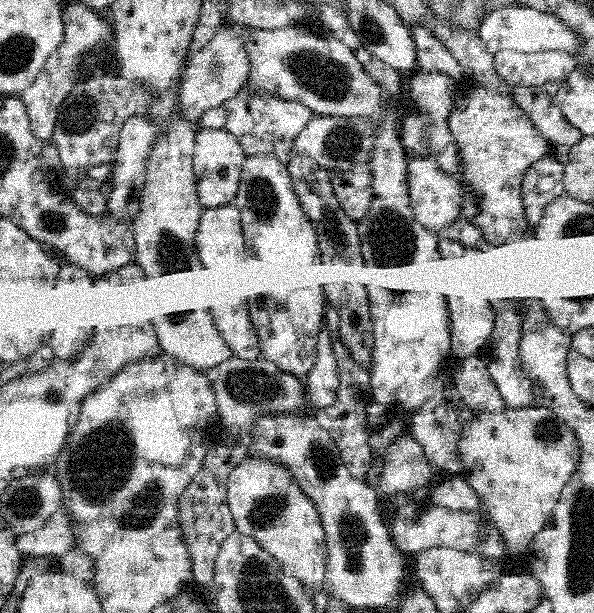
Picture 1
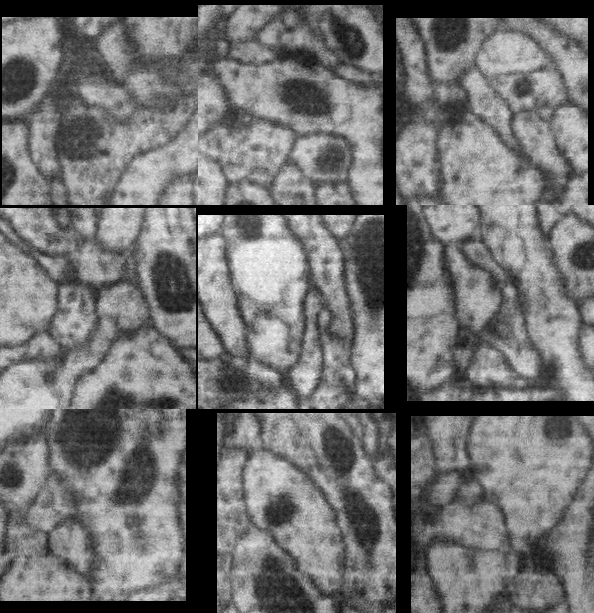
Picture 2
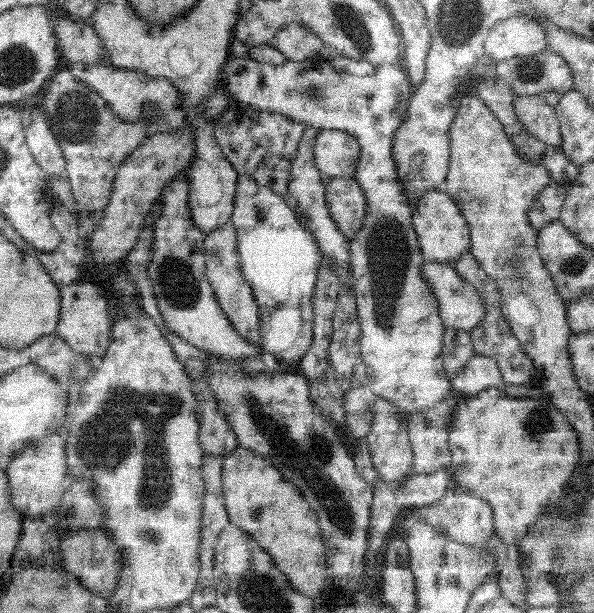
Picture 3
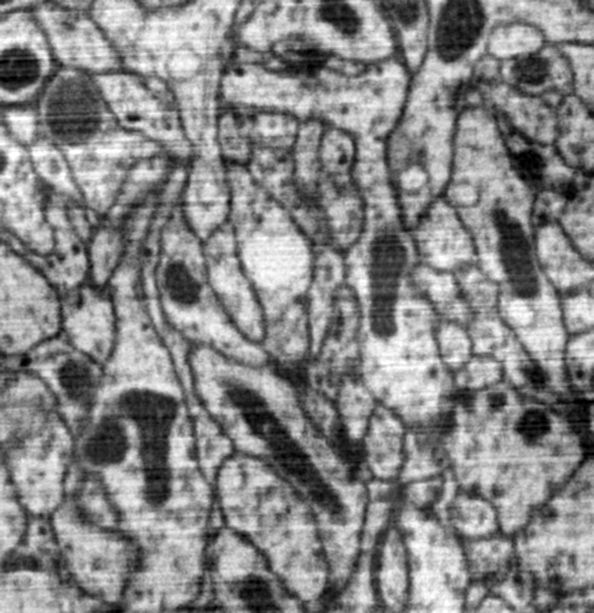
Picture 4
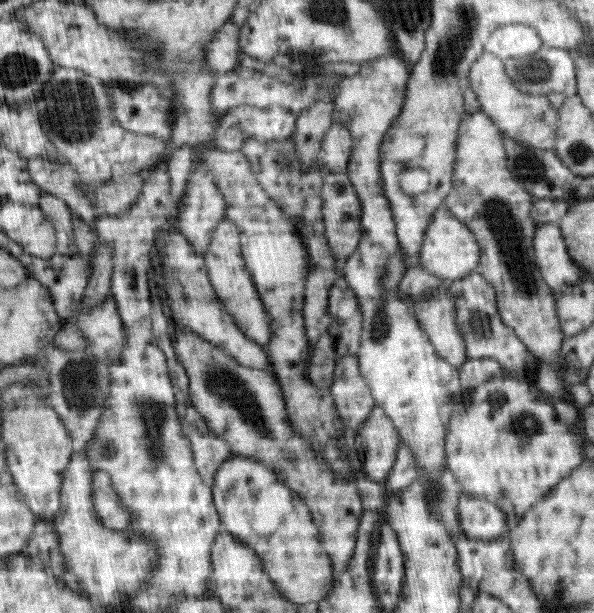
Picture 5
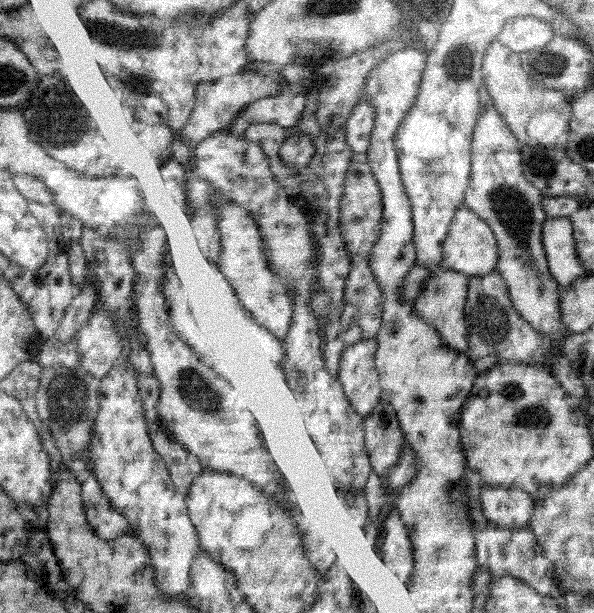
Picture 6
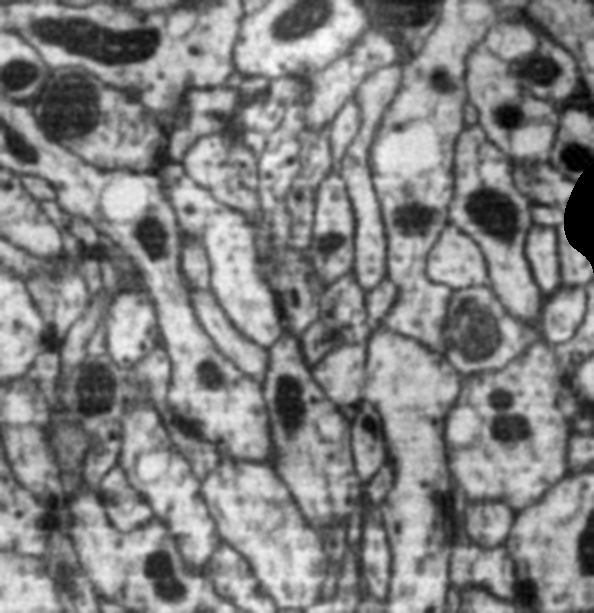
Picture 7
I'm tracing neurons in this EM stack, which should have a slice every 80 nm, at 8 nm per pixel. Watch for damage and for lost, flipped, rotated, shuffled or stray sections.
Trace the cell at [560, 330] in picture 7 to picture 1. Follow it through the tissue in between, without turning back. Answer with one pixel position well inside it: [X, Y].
[593, 342]

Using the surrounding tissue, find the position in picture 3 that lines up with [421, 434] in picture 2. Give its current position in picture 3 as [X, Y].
[406, 427]

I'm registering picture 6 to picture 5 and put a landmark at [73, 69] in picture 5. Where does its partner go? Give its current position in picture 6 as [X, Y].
[60, 77]

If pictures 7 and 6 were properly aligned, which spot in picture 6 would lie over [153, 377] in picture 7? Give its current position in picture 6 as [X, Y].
[133, 389]

